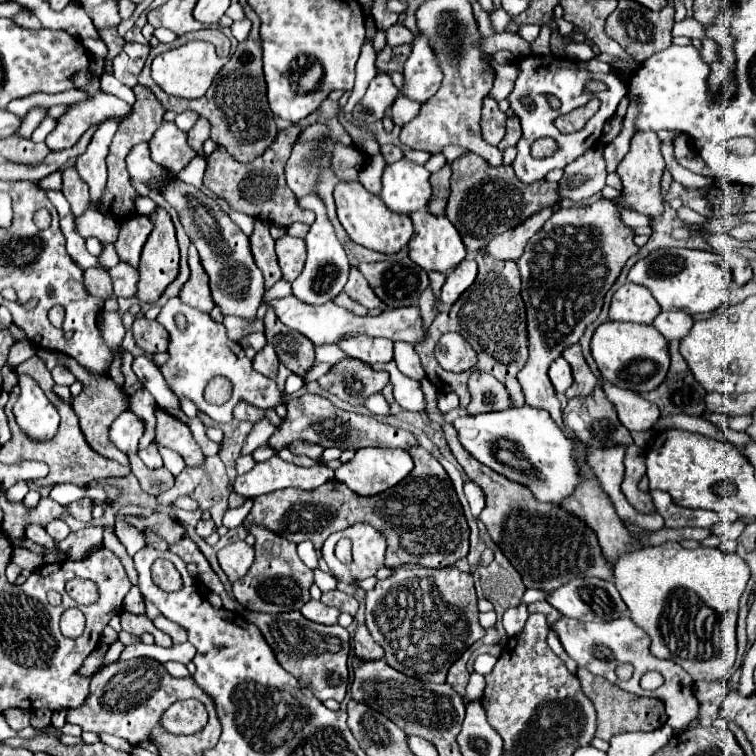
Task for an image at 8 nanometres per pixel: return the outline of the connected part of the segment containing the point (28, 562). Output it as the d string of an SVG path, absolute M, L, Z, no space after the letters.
M15 548L15 552L13 552L13 562L19 566L19 568L23 568L23 570L37 570L41 564L43 564L43 560L37 556L37 554L33 554L33 552L29 552L29 550L23 550L23 548Z

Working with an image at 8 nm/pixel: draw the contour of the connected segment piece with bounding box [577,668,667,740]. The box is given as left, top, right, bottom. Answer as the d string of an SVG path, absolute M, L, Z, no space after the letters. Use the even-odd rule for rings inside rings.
M577 668L577 678L579 678L581 688L587 694L587 698L595 704L595 710L597 710L597 734L595 736L601 738L601 740L609 740L611 736L621 734L621 732L633 732L633 730L649 732L649 730L657 730L667 720L663 704L659 700L655 700L655 698L633 696L633 694L617 688L615 684L607 682L605 678L591 674L585 668Z

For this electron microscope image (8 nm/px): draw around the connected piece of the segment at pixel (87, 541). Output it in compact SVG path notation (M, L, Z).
M87 526L87 528L81 528L77 532L71 532L65 540L61 542L55 542L59 550L67 552L71 560L79 560L85 556L85 552L95 546L95 544L101 544L103 540L103 530L99 526Z

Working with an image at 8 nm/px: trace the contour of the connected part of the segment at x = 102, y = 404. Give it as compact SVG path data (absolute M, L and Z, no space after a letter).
M37 350L37 354L45 360L45 364L47 364L49 370L51 370L53 366L57 366L57 364L65 364L65 366L75 374L75 378L77 378L79 382L83 382L83 392L71 400L71 406L73 406L75 414L79 416L81 432L85 434L87 444L89 444L97 454L101 454L101 456L105 456L105 458L109 458L109 460L117 460L119 464L127 464L127 460L129 460L127 454L123 454L121 450L117 450L117 448L109 442L109 438L107 438L107 430L109 430L111 422L113 422L121 412L125 412L125 408L127 408L127 392L125 392L121 386L117 386L111 378L107 378L107 376L101 376L101 378L99 378L97 374L91 374L87 368L79 366L73 358L69 358L69 356L65 356L65 354L51 352L51 350Z

